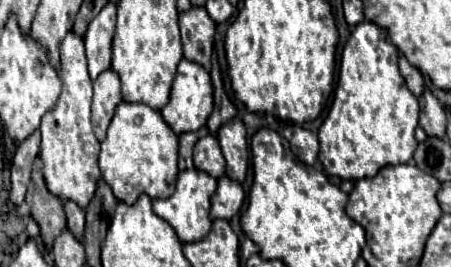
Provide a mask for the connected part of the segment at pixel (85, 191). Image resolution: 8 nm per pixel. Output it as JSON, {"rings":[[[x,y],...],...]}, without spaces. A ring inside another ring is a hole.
{"rings":[[[69,33],[61,43],[61,69],[59,77],[63,83],[57,107],[41,119],[41,159],[45,163],[43,177],[51,195],[63,201],[73,201],[81,209],[89,205],[99,185],[101,173],[97,165],[99,141],[91,129],[91,79],[87,73],[87,59],[83,39]]]}

